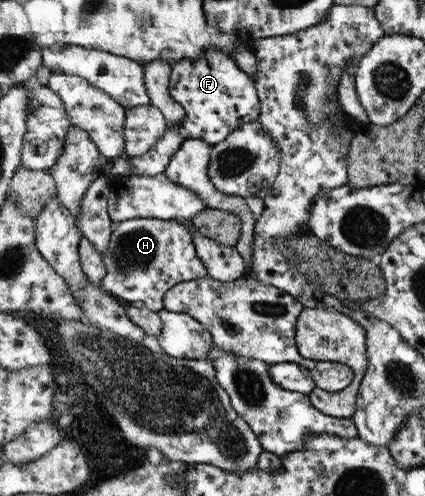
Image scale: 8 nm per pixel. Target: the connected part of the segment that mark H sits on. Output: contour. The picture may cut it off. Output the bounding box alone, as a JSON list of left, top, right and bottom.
[100,218,209,314]

